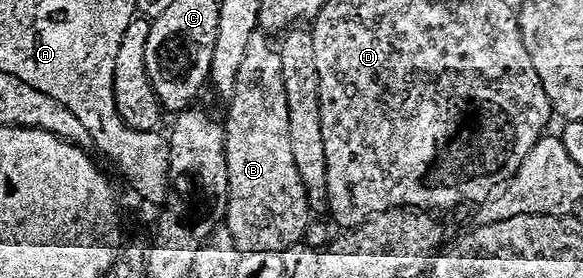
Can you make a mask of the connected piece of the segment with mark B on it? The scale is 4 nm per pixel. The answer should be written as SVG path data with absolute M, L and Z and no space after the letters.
M263 32L255 33L249 40L235 91L226 106L227 118L223 128L227 165L225 224L229 232L233 232L233 240L241 252L282 252L304 237L309 207L301 172L297 172L297 160L293 160L281 56Z

